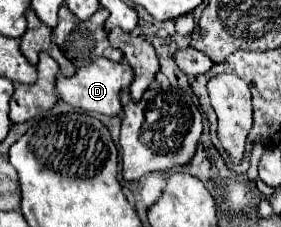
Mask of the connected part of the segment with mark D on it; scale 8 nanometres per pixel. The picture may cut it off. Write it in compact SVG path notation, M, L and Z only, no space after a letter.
M99 57L95 61L91 61L89 65L77 69L77 73L73 77L57 77L57 95L61 101L65 101L67 105L87 111L87 113L101 113L101 115L121 115L121 101L119 101L119 93L121 89L129 87L133 81L133 69L127 63L115 63L109 61L105 57Z

